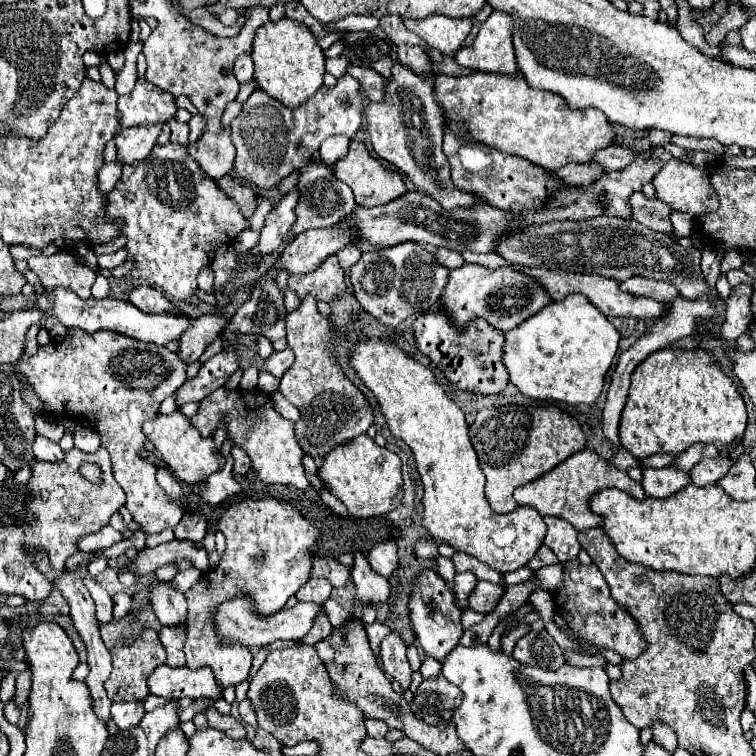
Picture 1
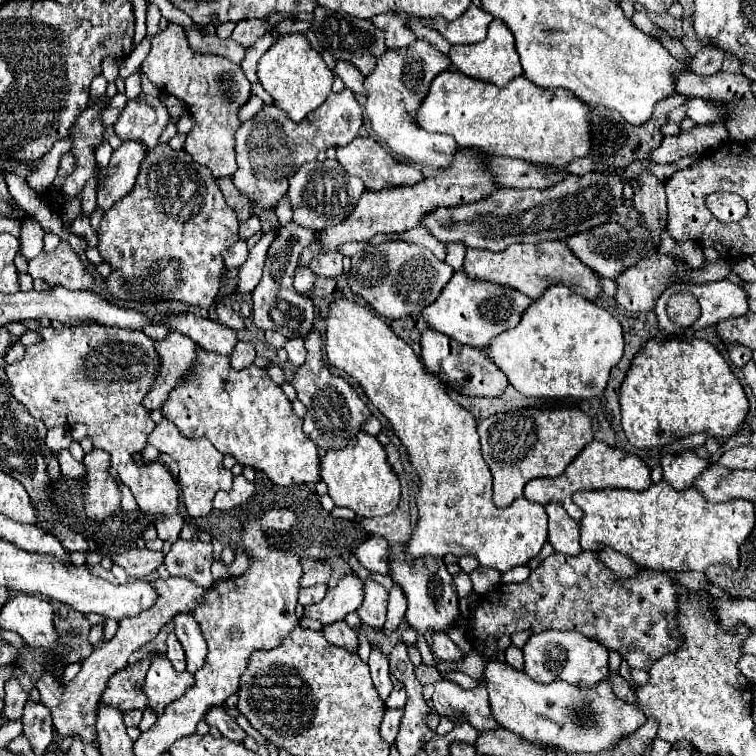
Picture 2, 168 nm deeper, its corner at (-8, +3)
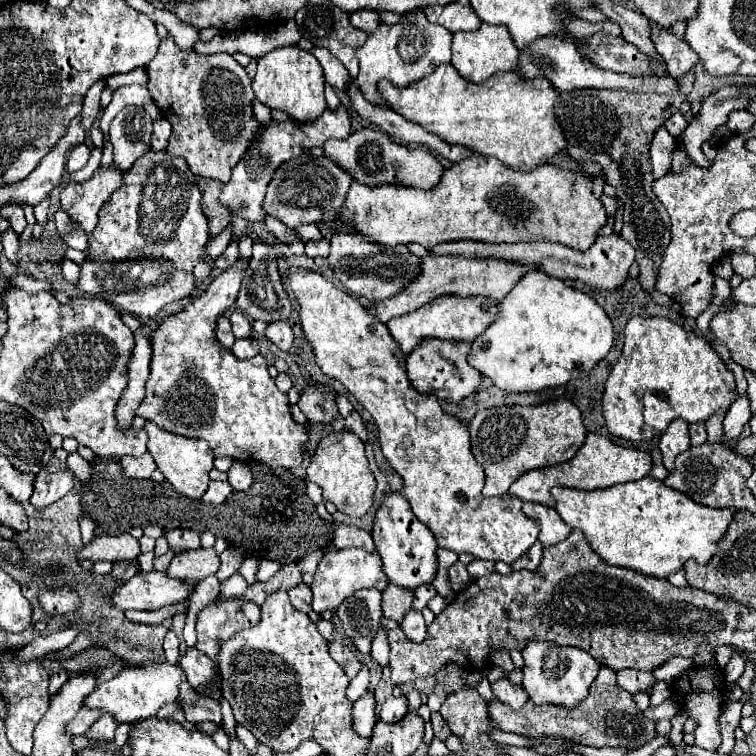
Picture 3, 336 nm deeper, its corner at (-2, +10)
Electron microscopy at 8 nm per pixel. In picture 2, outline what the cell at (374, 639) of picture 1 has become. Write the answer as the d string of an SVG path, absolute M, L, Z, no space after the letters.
M372 649L368 667L370 667L370 675L372 675L372 681L374 681L374 687L378 689L380 699L386 701L388 695L392 693L392 679L390 679L390 673L388 673L388 657L382 651Z

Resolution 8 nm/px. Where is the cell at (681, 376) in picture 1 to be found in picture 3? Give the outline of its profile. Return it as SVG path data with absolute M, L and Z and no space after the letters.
M632 316L624 330L624 350L618 364L612 368L610 378L604 388L604 418L606 426L614 436L642 442L654 436L660 436L668 424L676 418L686 420L688 424L706 422L718 410L730 408L736 400L736 382L734 374L726 368L722 358L706 344L704 338L688 334L682 326L670 322L668 318L642 318Z

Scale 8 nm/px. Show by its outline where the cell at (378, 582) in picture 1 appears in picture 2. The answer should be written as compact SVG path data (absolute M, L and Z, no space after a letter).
M372 579L364 583L364 603L356 609L364 627L374 627L376 631L382 629L386 621L386 605L388 605L388 591Z

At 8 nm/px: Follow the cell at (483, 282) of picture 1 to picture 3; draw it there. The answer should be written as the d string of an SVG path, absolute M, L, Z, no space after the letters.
M436 298L436 302L428 302L428 306L420 306L420 310L414 310L412 314L392 318L386 326L402 352L408 354L426 336L466 342L476 340L496 320L498 306L500 302L492 302L492 298Z

